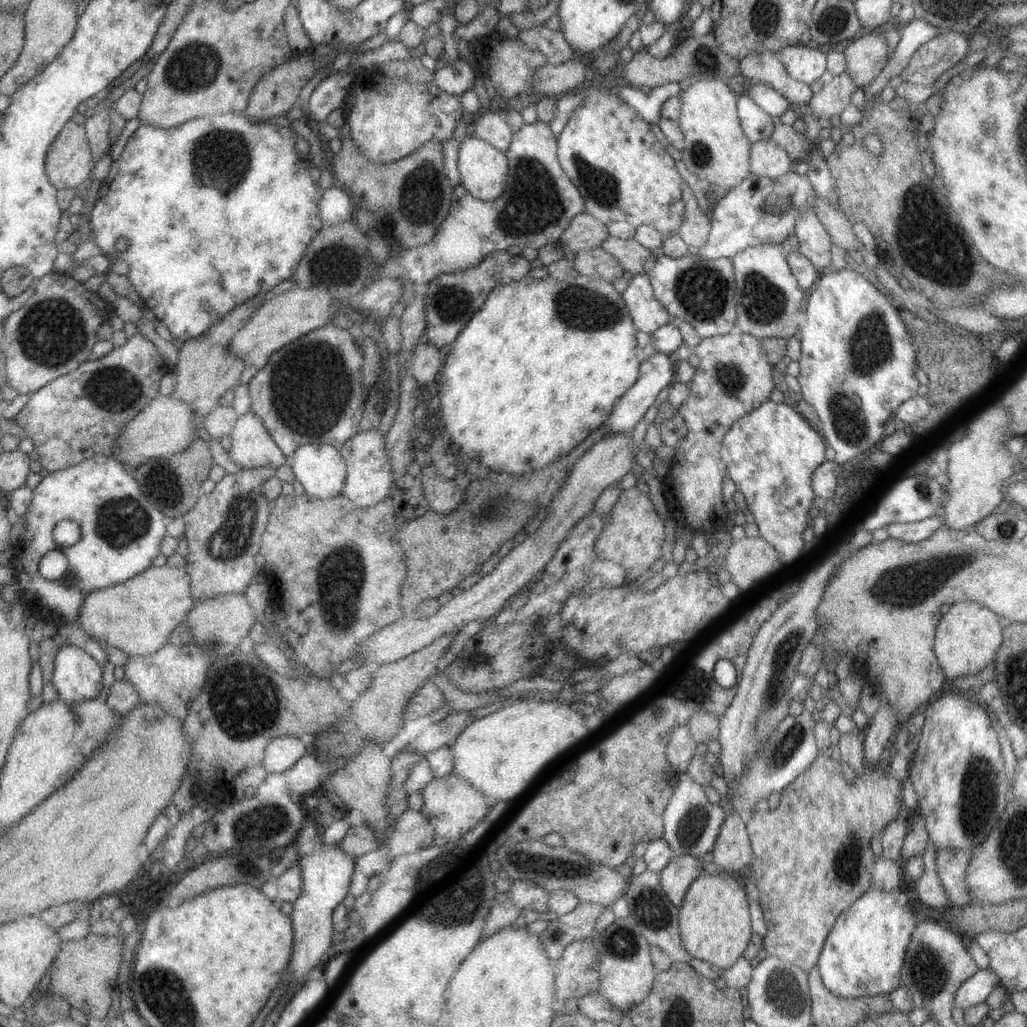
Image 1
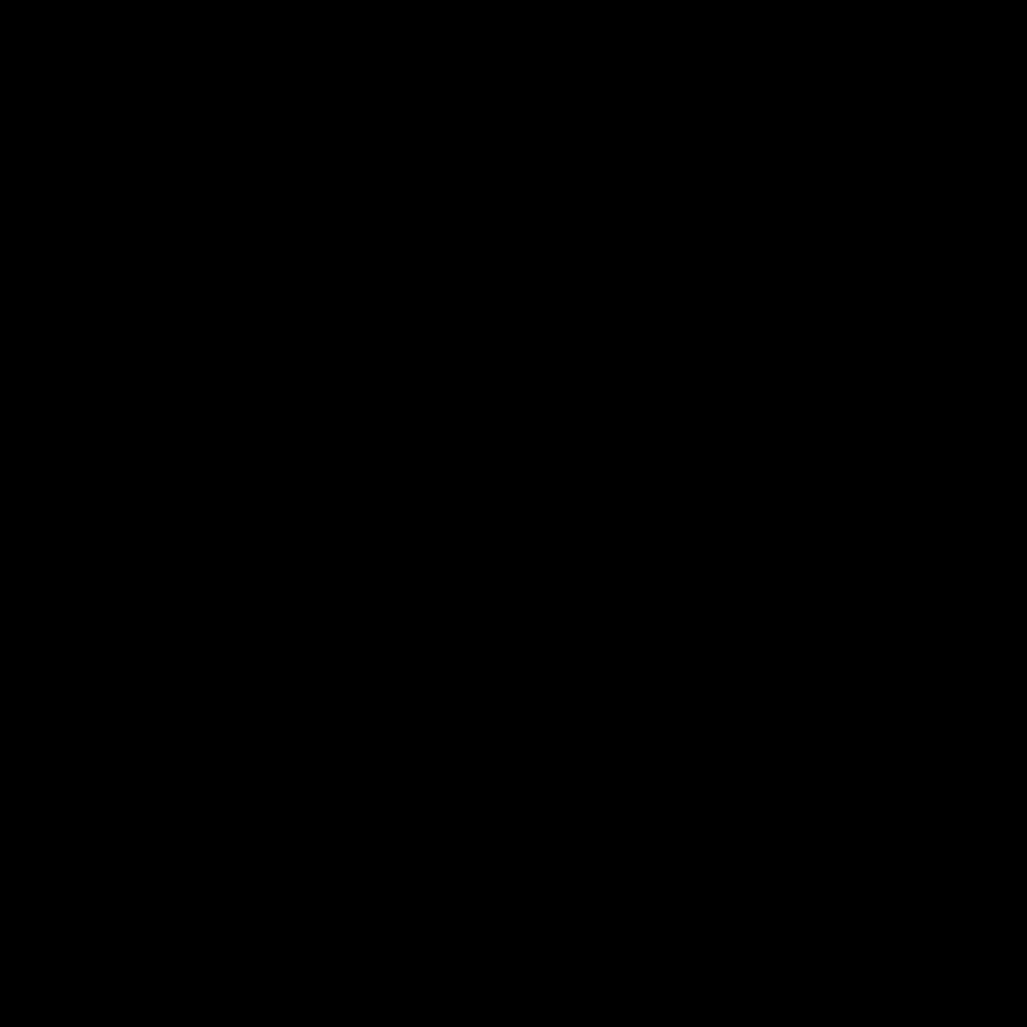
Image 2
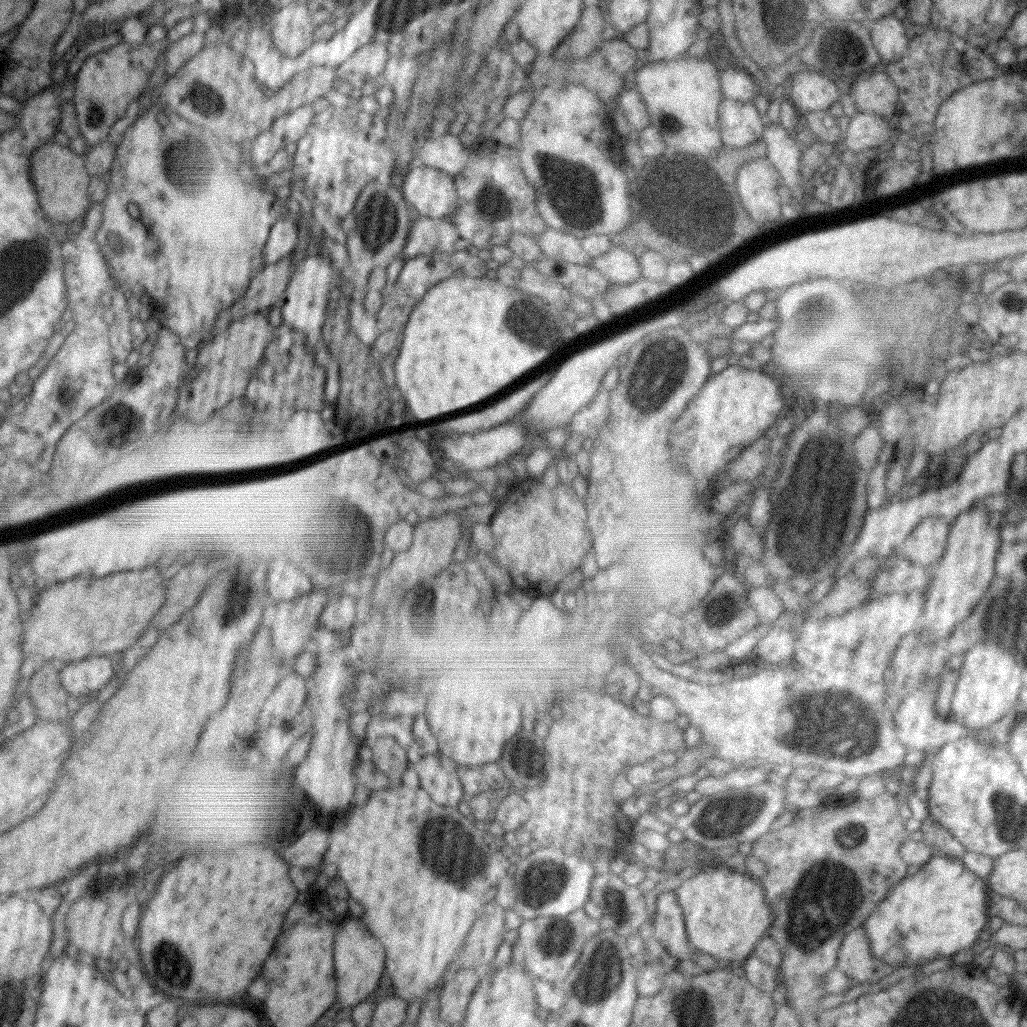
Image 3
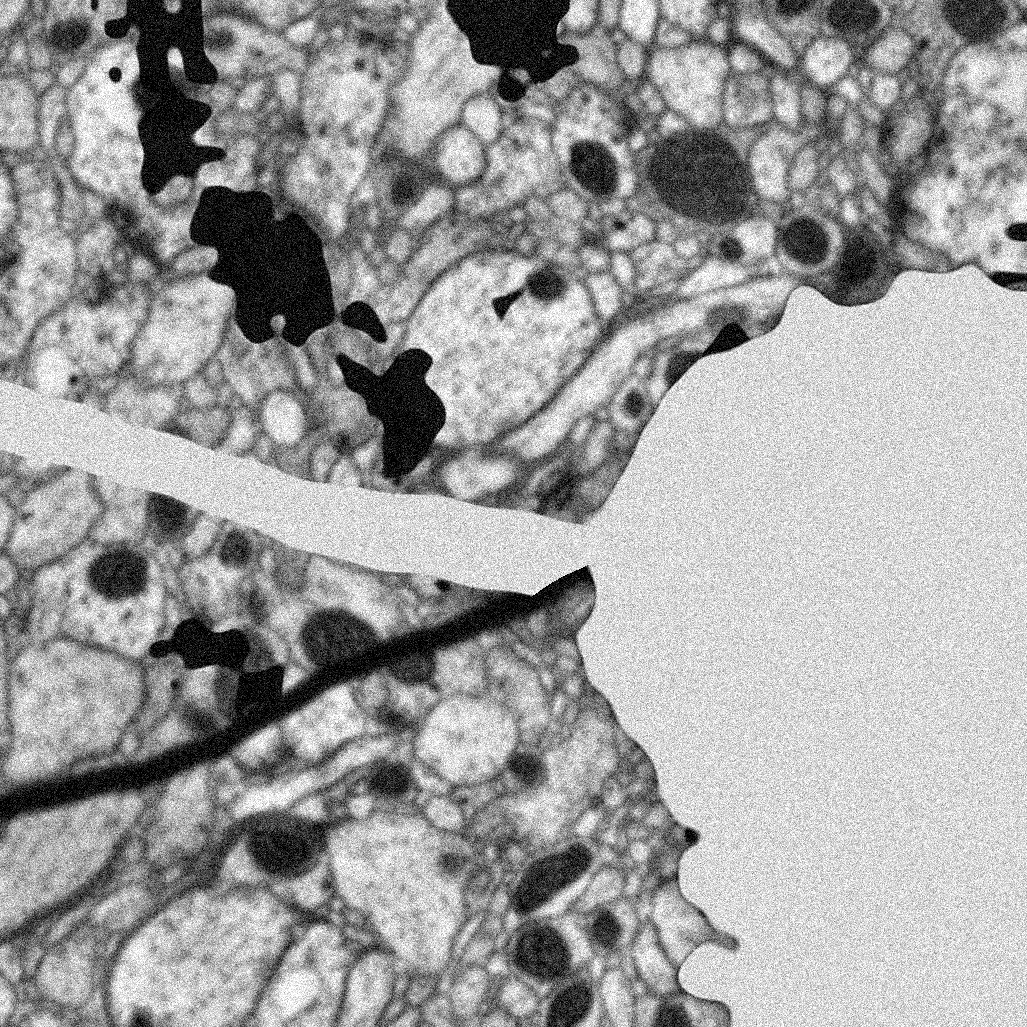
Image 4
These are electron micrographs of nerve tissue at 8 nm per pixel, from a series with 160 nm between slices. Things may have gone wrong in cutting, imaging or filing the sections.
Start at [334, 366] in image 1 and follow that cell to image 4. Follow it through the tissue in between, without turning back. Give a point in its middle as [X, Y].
[252, 358]

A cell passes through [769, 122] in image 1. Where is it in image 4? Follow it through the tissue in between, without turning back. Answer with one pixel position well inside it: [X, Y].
[746, 102]

